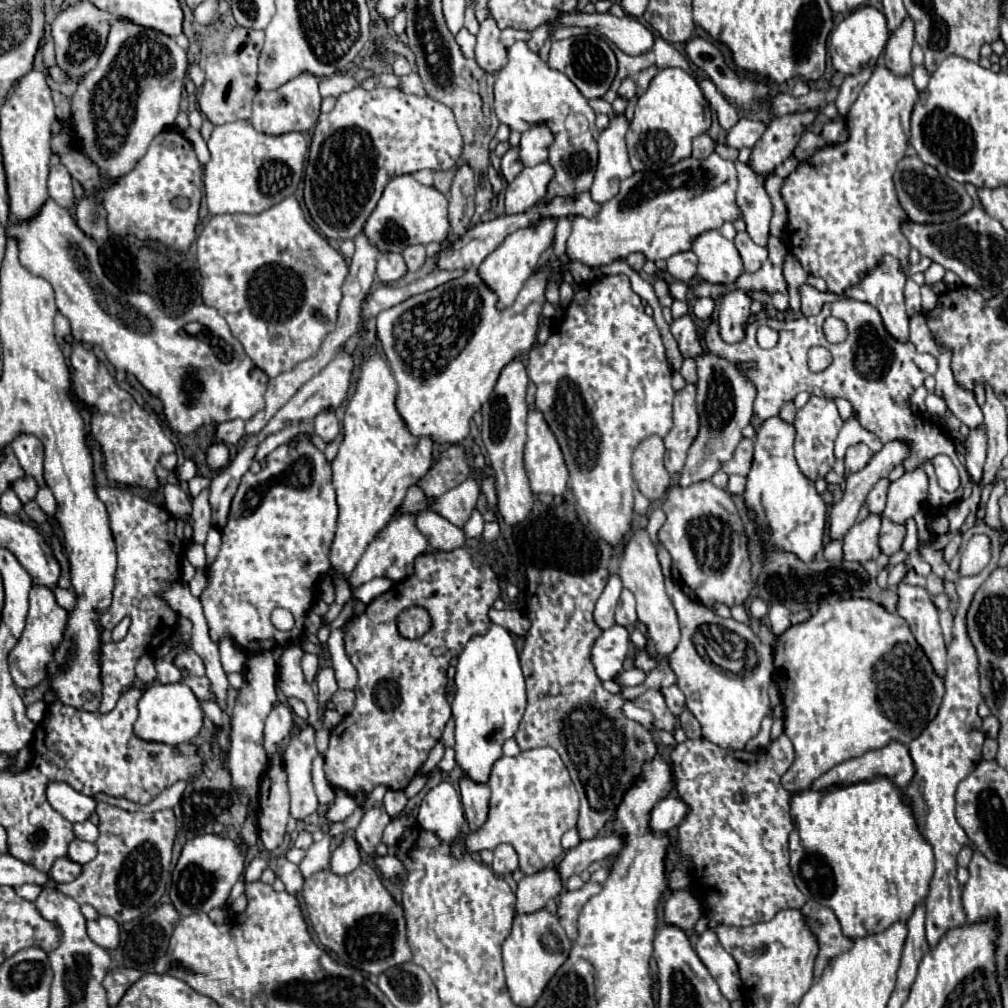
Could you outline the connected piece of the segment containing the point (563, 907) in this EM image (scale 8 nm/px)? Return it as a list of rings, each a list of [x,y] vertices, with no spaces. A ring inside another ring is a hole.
[[[588,881],[584,883],[580,889],[576,891],[566,891],[562,893],[560,897],[560,905],[558,905],[558,917],[560,917],[560,923],[562,927],[566,929],[566,935],[568,939],[576,939],[578,937],[578,927],[576,927],[576,921],[578,921],[578,915],[582,911],[582,907],[586,905],[586,901],[594,895],[598,895],[602,889],[600,883],[594,883],[594,881]]]

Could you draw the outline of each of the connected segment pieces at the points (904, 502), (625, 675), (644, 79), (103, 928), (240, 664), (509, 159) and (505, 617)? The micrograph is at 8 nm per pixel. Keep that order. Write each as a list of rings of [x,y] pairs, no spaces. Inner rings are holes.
[[[922,469],[904,473],[898,481],[890,483],[888,503],[886,509],[882,511],[882,517],[890,519],[892,523],[904,525],[922,509],[922,503],[926,501],[926,487],[928,477]]]
[[[637,668],[623,670],[617,677],[618,682],[620,682],[623,687],[639,685],[645,679],[646,674]]]
[[[652,65],[652,67],[644,69],[644,71],[640,71],[640,75],[638,75],[638,81],[636,81],[636,87],[638,87],[636,95],[638,95],[638,97],[646,93],[646,89],[648,89],[648,83],[650,83],[650,79],[652,79],[656,73],[658,73],[658,67],[656,67],[656,65]]]
[[[98,917],[96,921],[88,921],[88,937],[102,949],[116,949],[120,943],[118,923],[114,923],[114,919],[110,917]]]
[[[230,637],[220,639],[220,655],[222,655],[222,667],[226,673],[244,673],[246,655]]]
[[[510,147],[508,153],[502,157],[502,175],[508,183],[512,183],[516,179],[516,175],[522,171],[522,163],[518,159],[518,147]]]
[[[492,607],[492,609],[490,609],[490,619],[492,619],[492,623],[498,623],[498,625],[502,625],[504,629],[508,629],[510,633],[520,635],[520,637],[526,637],[526,633],[528,633],[528,629],[530,629],[530,621],[524,617],[522,611],[512,611],[512,609],[496,611],[496,609]]]

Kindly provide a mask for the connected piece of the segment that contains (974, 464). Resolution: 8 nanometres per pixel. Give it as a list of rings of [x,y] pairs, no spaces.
[[[986,427],[972,429],[966,439],[966,469],[972,483],[980,483],[982,467],[986,461]]]

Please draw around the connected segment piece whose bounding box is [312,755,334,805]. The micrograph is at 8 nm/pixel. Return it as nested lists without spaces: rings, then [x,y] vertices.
[[[320,755],[314,759],[314,767],[312,767],[312,781],[314,781],[314,789],[318,795],[318,801],[328,805],[334,799],[334,789],[330,787],[330,783],[326,781],[324,775],[324,761],[320,759]]]

